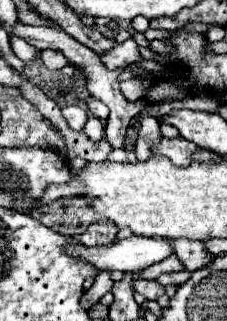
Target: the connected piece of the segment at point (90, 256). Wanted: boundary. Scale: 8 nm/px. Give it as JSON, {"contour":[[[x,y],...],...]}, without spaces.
{"contour":[[[131,237],[123,241],[113,241],[103,247],[85,247],[73,241],[65,247],[71,257],[81,257],[99,271],[141,271],[153,263],[159,263],[171,255],[171,245],[167,239],[153,237]]]}

